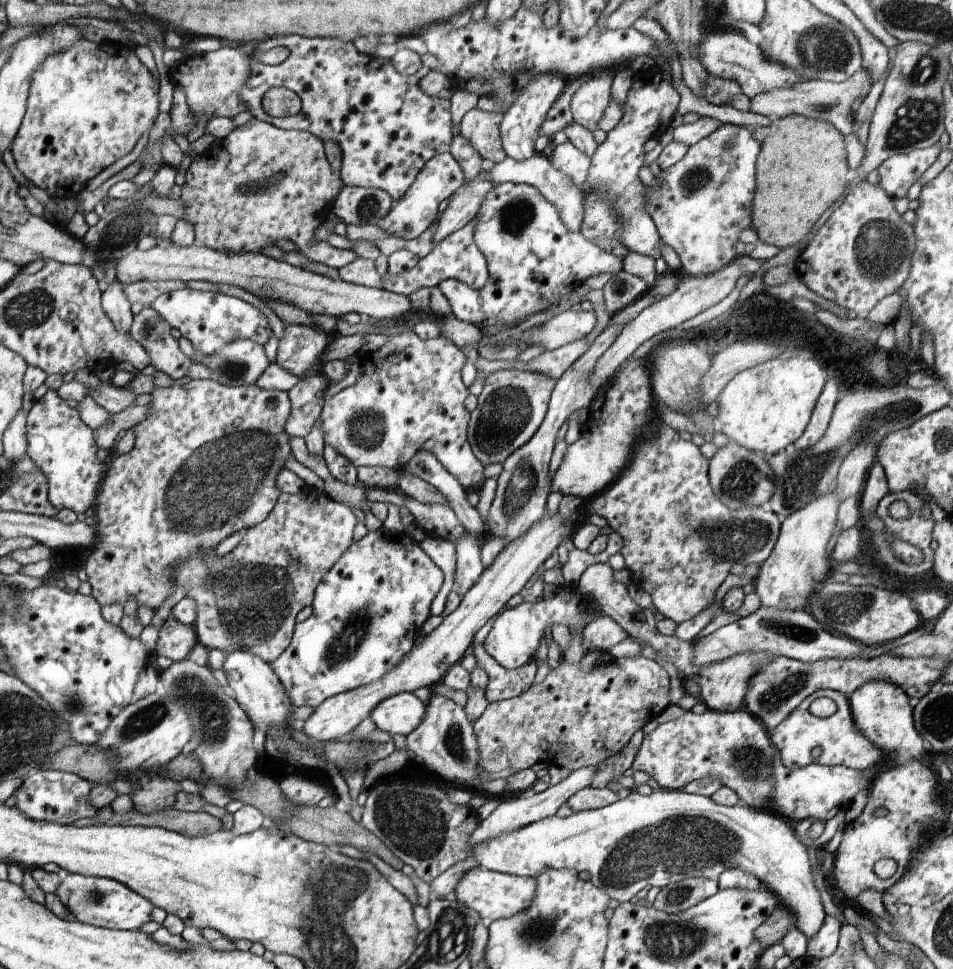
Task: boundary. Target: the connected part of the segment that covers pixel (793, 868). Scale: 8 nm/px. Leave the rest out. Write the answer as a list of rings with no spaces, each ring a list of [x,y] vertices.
[[[662,789],[657,792],[652,791],[649,795],[639,794],[636,790],[631,790],[630,794],[625,796],[623,799],[618,799],[616,802],[599,809],[578,811],[568,817],[558,817],[557,815],[554,815],[539,820],[534,824],[525,826],[524,828],[515,830],[514,832],[498,835],[497,837],[490,839],[487,843],[476,847],[473,855],[479,862],[480,867],[511,875],[537,877],[548,869],[570,869],[575,870],[577,873],[588,872],[592,882],[594,882],[598,888],[605,889],[605,893],[610,896],[611,899],[616,900],[618,904],[632,900],[632,897],[636,896],[636,894],[638,894],[642,888],[646,888],[646,886],[648,886],[648,888],[650,888],[650,886],[666,886],[667,884],[675,883],[688,877],[717,879],[724,871],[728,871],[730,869],[741,869],[744,873],[750,873],[751,875],[758,877],[758,880],[777,896],[780,904],[791,911],[795,918],[795,926],[798,927],[808,938],[810,938],[820,930],[824,919],[828,915],[824,911],[824,906],[821,903],[820,892],[814,885],[812,864],[810,863],[807,849],[808,847],[804,846],[803,842],[794,832],[793,824],[784,818],[778,818],[778,816],[768,814],[768,812],[765,812],[764,810],[753,809],[742,804],[736,806],[719,805],[710,797],[705,797],[703,795],[684,793],[681,790],[669,791],[668,789]]]

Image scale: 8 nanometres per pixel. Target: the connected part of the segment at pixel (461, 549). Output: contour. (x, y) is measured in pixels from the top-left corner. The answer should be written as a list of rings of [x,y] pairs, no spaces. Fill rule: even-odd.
[[[466,532],[454,544],[457,565],[455,570],[454,591],[463,597],[485,569],[480,559],[481,540]]]

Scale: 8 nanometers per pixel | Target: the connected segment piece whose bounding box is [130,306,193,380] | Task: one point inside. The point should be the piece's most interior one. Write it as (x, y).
(149, 329)

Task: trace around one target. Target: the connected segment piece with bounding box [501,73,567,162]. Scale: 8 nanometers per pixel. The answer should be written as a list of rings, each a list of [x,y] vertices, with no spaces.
[[[542,73],[521,90],[521,94],[516,97],[510,110],[507,110],[507,114],[504,113],[501,124],[502,142],[510,158],[520,162],[528,160],[536,153],[535,142],[540,136],[540,125],[543,124],[547,112],[566,86],[566,80],[560,73]]]

